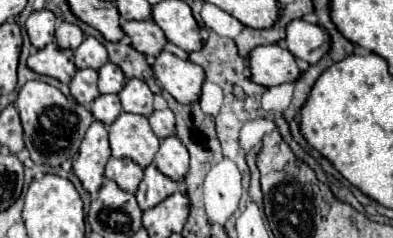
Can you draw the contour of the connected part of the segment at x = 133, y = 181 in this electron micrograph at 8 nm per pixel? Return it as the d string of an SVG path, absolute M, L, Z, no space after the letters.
M110 158L106 164L106 178L114 180L122 190L136 192L142 176L144 168L130 158Z

